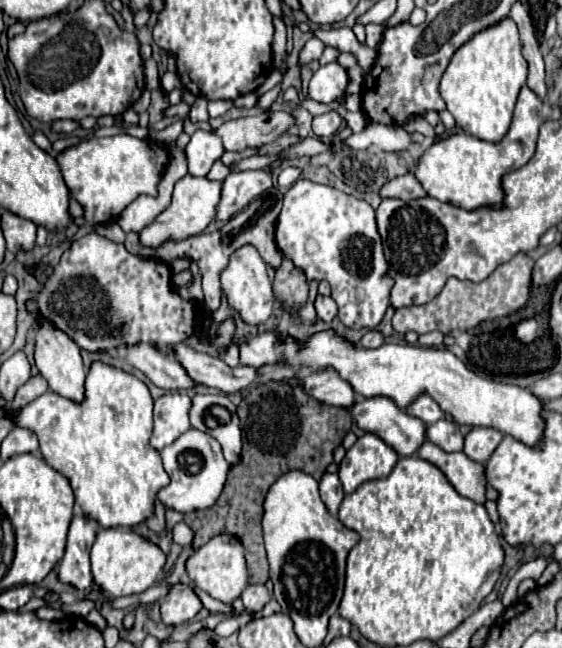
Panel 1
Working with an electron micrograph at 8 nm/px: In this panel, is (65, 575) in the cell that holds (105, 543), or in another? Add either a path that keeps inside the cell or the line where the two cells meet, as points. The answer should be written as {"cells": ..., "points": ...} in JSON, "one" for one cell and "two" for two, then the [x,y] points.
{"cells":"two","points":[[93,581],[90,553],[91,548],[94,546],[94,541],[96,540],[96,535],[98,534],[99,528]]}

